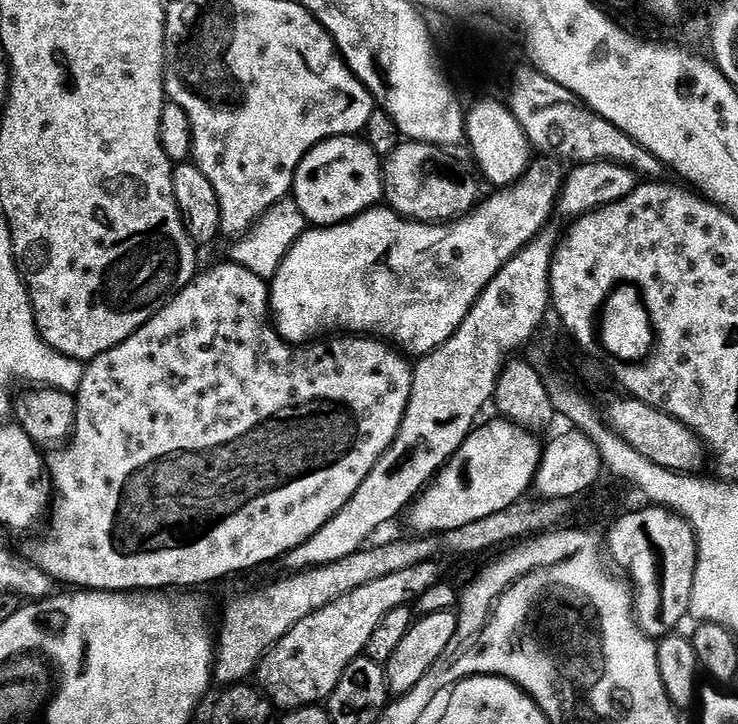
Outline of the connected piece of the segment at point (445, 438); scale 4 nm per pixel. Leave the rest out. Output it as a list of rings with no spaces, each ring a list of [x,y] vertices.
[[[537,238],[520,251],[486,286],[486,290],[476,299],[476,305],[468,311],[466,318],[460,324],[459,330],[447,340],[443,346],[428,353],[419,361],[420,365],[412,368],[412,389],[410,402],[404,415],[402,426],[398,430],[396,440],[384,451],[379,462],[370,470],[370,474],[358,486],[358,490],[318,530],[318,534],[311,536],[302,546],[288,553],[286,563],[292,570],[307,570],[321,568],[324,564],[333,564],[350,554],[359,552],[369,543],[368,540],[383,524],[388,524],[396,515],[403,513],[420,495],[422,489],[435,477],[436,473],[452,459],[452,455],[460,449],[462,442],[477,427],[476,415],[484,408],[484,403],[492,400],[496,389],[496,379],[506,357],[521,347],[525,342],[531,341],[536,332],[536,327],[543,320],[544,315],[550,312],[550,289],[548,287],[548,272],[552,268],[553,241]]]

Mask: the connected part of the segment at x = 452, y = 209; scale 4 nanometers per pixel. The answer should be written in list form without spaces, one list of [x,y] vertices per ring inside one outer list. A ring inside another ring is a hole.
[[[408,140],[383,157],[383,203],[400,216],[419,220],[421,224],[451,222],[472,211],[478,203],[477,177],[464,176],[463,170],[444,152],[447,151],[435,144],[419,144],[417,140]]]

